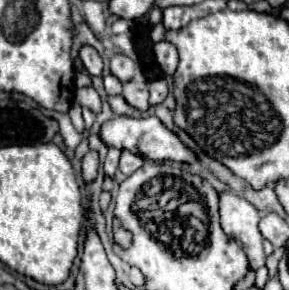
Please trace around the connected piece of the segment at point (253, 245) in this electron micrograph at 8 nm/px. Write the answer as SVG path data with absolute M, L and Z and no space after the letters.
M232 191L220 193L220 225L228 237L244 247L252 269L260 269L266 261L258 221L260 213L252 203Z

